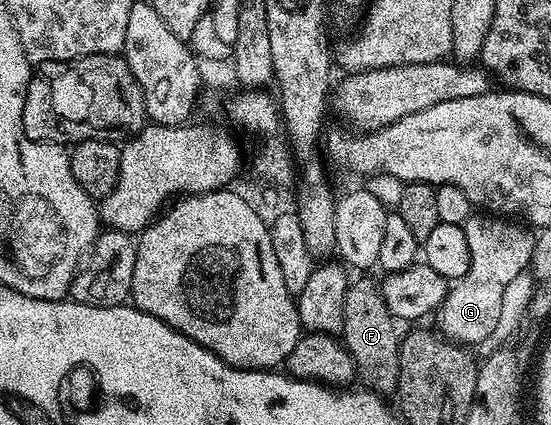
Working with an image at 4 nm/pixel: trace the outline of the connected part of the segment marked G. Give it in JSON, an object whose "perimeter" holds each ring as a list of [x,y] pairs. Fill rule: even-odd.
{"perimeter":[[[473,214],[465,221],[465,231],[475,234],[471,266],[462,280],[450,287],[439,309],[440,331],[450,340],[466,346],[480,345],[491,334],[491,330],[495,330],[499,323],[499,310],[503,307],[503,293],[520,272],[530,267],[533,258],[534,237],[528,236],[520,226],[520,223],[497,214]]]}

